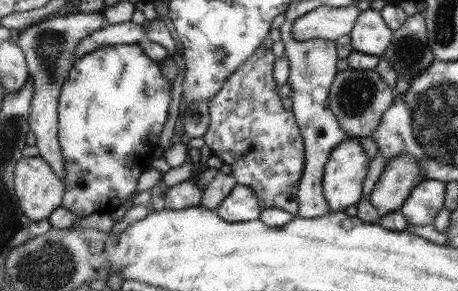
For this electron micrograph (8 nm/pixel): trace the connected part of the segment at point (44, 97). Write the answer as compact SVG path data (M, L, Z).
M67 9L21 30L17 40L18 46L25 55L26 67L35 87L29 114L30 131L35 136L34 145L38 148L38 156L46 159L61 182L64 170L61 149L57 142L57 97L71 70L74 46L79 45L81 39L103 26L105 26L105 18L100 11L82 13Z

